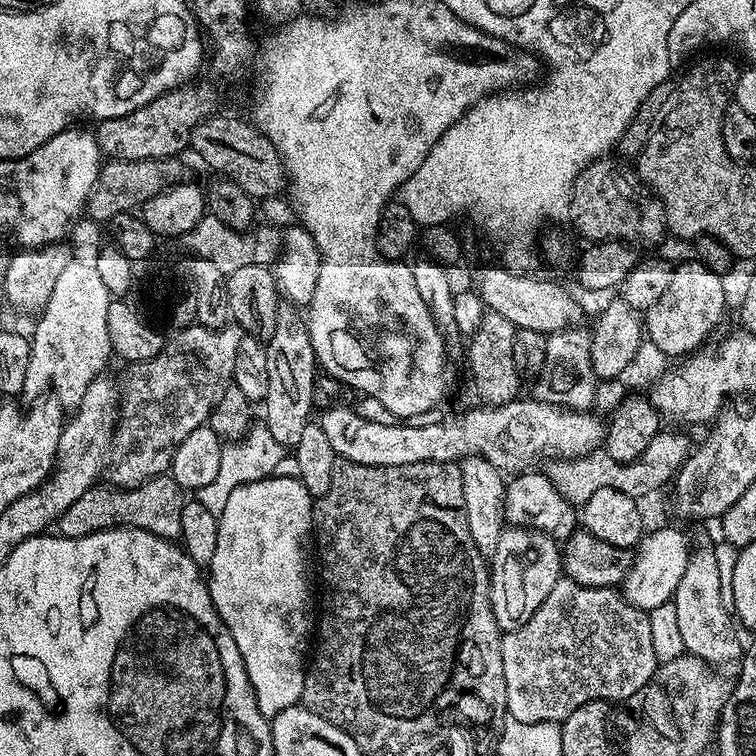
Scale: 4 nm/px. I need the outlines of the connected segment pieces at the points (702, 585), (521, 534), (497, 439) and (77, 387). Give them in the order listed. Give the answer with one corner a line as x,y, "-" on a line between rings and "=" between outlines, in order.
711,543
691,549
682,582
678,582
678,590
670,602
676,607
678,631
682,633
687,655
704,660
708,666
720,666
718,664
728,664
731,660
741,659
742,640
740,644
736,637
738,628
734,623
733,613
722,602
722,583
=
505,527
502,538
498,538
498,550
490,557
490,595
492,597
492,613
498,622
501,633
513,632
530,618
534,618
534,610
546,602
546,594
554,590
554,586
562,579
562,548
557,541
538,528
=
517,398
506,402
505,404
494,404
491,406
479,406
480,408
472,408
469,412
464,412
461,416
452,416
449,420
436,420
433,424
420,424
424,422
389,422
389,423
376,423
374,421
366,420
362,418
353,407
342,406
343,404
335,404
321,411
321,418
318,418
320,429
326,434
326,438
329,439
330,446
333,446
337,457
354,462
358,462
360,465
410,465
414,462
442,462
443,464
450,464
453,462
463,461
469,456
484,456
486,462
490,462
496,468
499,468
501,472
505,474
519,474
521,472
529,471
533,467
532,464
536,460
536,456
540,456
543,452
552,452
548,454
583,454
586,452
595,452
604,443
606,435
606,424
599,415
593,414
591,411
587,412
575,412
573,408
562,408
558,404
548,404
545,400
538,400
535,398
=
74,258
62,270
58,282
54,285
54,294
50,294
50,302
39,313
36,329
30,332
32,353
28,356
28,369
24,375
24,388
44,388
49,384
56,388
55,399
61,408
74,410
82,402
82,394
86,394
86,386
94,382
94,378
105,371
104,366
108,362
108,356
113,355
110,346
110,338
106,330
106,310
110,303
110,297
102,277
98,275
95,263
88,264
80,258

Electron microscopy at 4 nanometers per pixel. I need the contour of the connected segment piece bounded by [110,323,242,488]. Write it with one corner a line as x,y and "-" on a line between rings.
195,323
190,328
181,328
168,336
164,348
154,358
143,360
140,364
132,364
124,376
124,384
118,388
118,419
114,429
115,436
110,449
111,483
125,488
134,488
151,476
163,476
172,467
174,450
190,434
190,430
205,427
208,415
216,404
216,398
231,377
234,366
234,354
238,354
238,346
242,333
235,326
222,328
204,328

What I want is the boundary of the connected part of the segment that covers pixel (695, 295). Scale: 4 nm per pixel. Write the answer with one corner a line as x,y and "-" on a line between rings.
690,258
685,264
677,263
672,270
669,288
643,317
647,339
652,340
669,358
684,358
697,351
724,316
724,303
728,300
724,283
725,277
708,270
696,258

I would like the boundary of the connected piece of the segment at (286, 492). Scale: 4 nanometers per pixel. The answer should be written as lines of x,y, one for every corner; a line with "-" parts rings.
280,475
246,482
233,490
218,517
218,546
214,549
211,564
206,568
210,598
217,614
230,630
234,646
238,646
238,654
242,654
250,686
256,692
258,710
269,718
282,714
282,710
287,708
297,707
303,701
306,664
300,654
304,652
310,619
303,542
308,529
308,508
313,504
314,497
308,493
299,476

